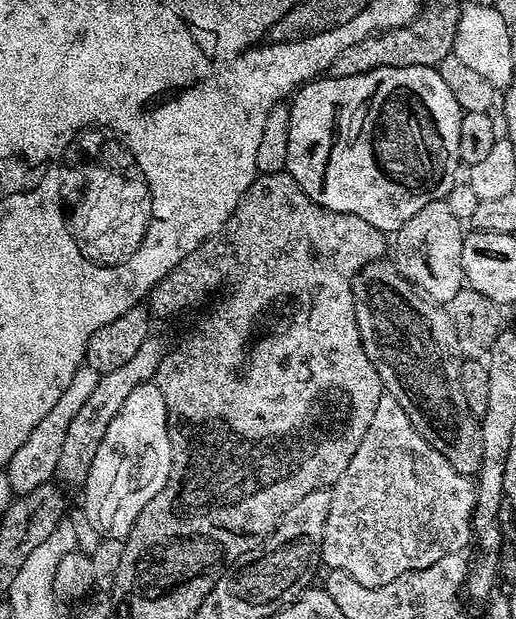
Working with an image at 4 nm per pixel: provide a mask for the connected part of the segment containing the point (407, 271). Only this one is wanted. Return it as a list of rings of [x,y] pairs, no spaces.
[[[439,199],[418,209],[418,213],[414,213],[414,217],[410,217],[410,221],[406,221],[406,225],[402,225],[394,235],[394,262],[402,277],[406,277],[420,292],[441,305],[447,305],[454,293],[466,286],[462,269],[462,241],[466,231],[460,227],[463,227],[462,221],[454,217],[447,199]]]

